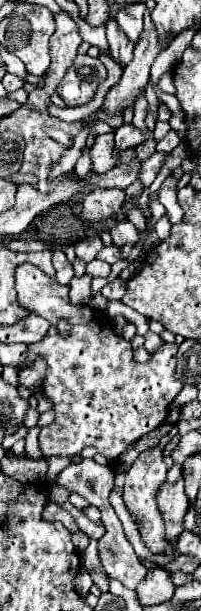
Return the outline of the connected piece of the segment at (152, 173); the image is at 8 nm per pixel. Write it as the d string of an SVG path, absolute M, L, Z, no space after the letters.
M154 152L148 160L142 162L142 168L140 168L140 176L138 176L138 180L142 182L144 188L148 188L148 186L154 182L154 178L156 178L156 174L158 174L158 170L160 170L160 166L162 166L162 162L164 162L166 156L168 156L168 154Z

